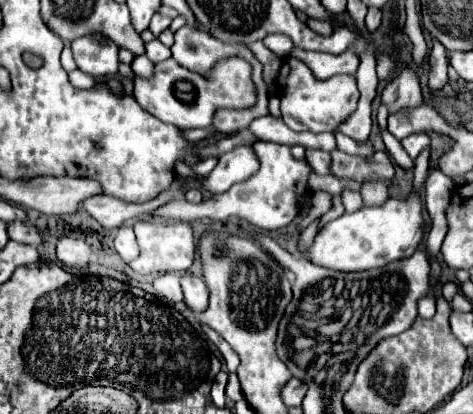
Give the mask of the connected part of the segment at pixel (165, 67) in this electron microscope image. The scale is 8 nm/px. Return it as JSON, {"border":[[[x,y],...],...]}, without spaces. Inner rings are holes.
{"border":[[[232,56],[222,58],[220,64],[214,64],[212,74],[202,76],[180,66],[176,60],[168,58],[156,66],[156,74],[150,80],[136,78],[134,98],[138,104],[166,124],[174,124],[182,130],[190,128],[208,128],[212,118],[222,108],[252,108],[256,104],[256,86],[252,82],[252,66],[244,58]]]}

